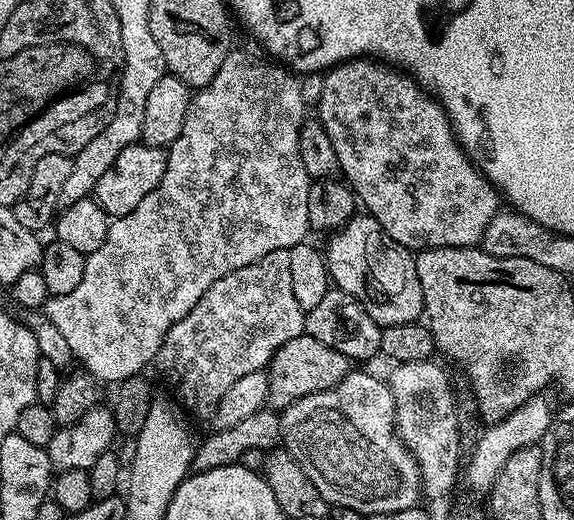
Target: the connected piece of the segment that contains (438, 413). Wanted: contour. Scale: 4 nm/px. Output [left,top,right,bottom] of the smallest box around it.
[386,360,462,498]

